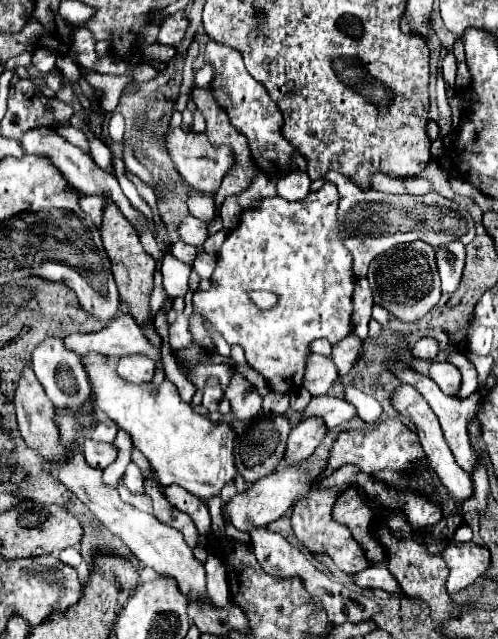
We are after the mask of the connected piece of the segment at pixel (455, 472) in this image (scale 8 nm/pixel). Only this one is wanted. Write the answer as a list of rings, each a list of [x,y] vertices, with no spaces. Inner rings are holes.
[[[403,384],[403,386],[397,388],[397,392],[391,396],[391,402],[393,402],[393,408],[395,408],[401,416],[409,418],[409,420],[417,426],[417,436],[419,436],[419,440],[421,440],[421,446],[423,446],[425,454],[427,454],[429,466],[433,468],[433,472],[437,474],[437,478],[441,480],[441,484],[447,488],[449,496],[451,496],[451,498],[463,498],[463,500],[465,500],[465,498],[471,498],[471,496],[473,496],[473,482],[471,482],[471,476],[465,474],[465,472],[457,466],[457,462],[455,462],[451,450],[449,450],[449,446],[447,446],[445,440],[443,440],[439,420],[437,420],[435,412],[431,410],[431,406],[427,404],[427,400],[425,400],[413,386]]]

